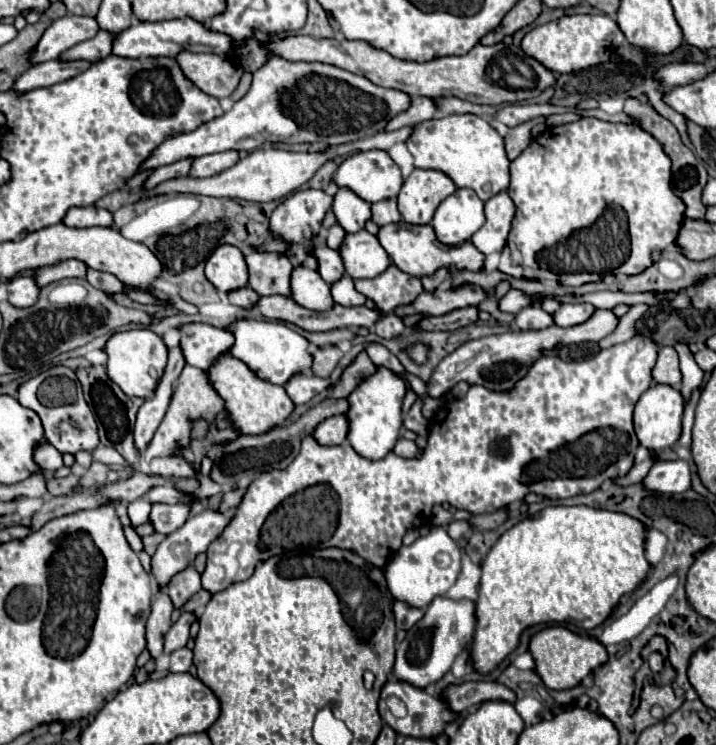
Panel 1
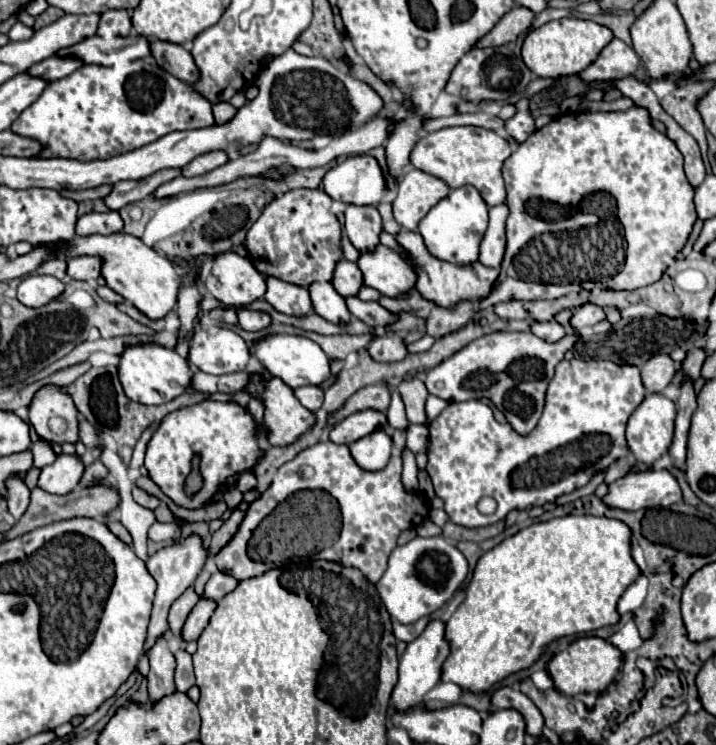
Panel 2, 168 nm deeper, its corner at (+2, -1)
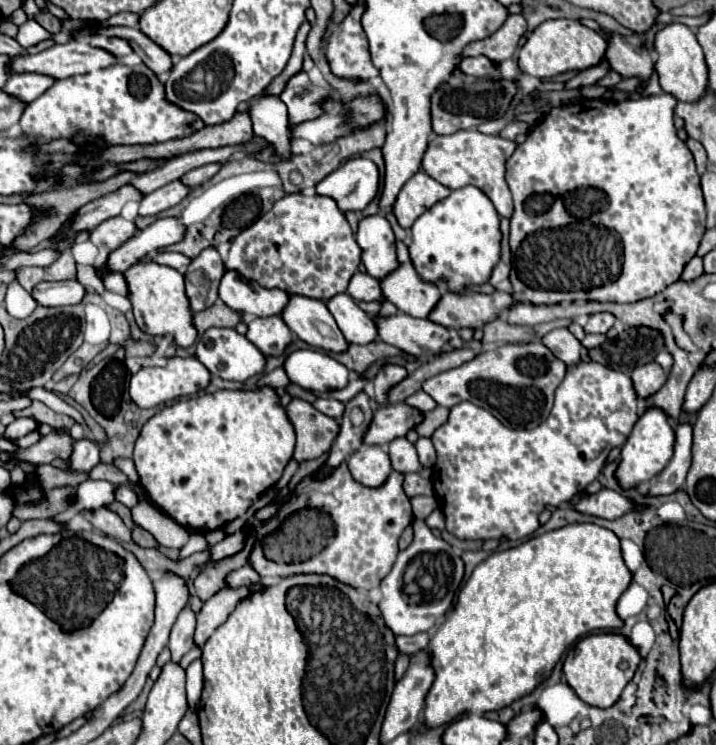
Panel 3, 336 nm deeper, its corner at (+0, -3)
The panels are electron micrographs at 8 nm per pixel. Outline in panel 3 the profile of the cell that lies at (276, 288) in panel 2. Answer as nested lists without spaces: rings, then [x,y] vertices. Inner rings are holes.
[[[291,294],[281,318],[295,336],[311,346],[331,352],[347,350],[347,342],[323,300]]]

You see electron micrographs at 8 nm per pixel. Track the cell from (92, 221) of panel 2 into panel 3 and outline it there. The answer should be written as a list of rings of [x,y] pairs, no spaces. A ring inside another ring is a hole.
[[[115,216],[115,218],[109,218],[109,220],[101,222],[99,226],[95,226],[89,232],[89,240],[99,248],[99,252],[109,254],[109,250],[115,250],[121,242],[125,242],[125,238],[131,238],[135,232],[137,232],[137,228],[133,222],[129,222],[121,216]]]

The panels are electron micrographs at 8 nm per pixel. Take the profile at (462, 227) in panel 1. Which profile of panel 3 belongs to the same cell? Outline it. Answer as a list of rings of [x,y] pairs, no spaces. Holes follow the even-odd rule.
[[[475,186],[453,190],[449,198],[437,202],[417,218],[411,228],[413,242],[409,246],[415,270],[427,282],[447,286],[453,292],[465,292],[467,284],[483,284],[489,280],[489,270],[497,264],[501,254],[499,214],[491,200]]]

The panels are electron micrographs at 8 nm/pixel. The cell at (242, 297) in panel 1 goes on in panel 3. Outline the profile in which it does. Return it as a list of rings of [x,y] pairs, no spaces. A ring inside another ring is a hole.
[[[279,316],[273,318],[253,318],[247,324],[247,340],[251,340],[263,354],[279,356],[285,346],[293,340],[293,332],[281,322]]]

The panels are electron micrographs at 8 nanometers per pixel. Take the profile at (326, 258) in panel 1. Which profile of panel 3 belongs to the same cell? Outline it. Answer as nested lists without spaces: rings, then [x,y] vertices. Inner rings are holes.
[[[361,272],[353,274],[353,278],[347,286],[347,294],[353,300],[379,300],[379,302],[383,302],[379,280],[369,276],[367,272],[365,274],[361,274]]]

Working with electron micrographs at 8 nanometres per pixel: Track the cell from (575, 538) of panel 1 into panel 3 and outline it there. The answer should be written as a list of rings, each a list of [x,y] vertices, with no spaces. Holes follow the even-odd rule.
[[[591,522],[567,524],[533,536],[521,546],[493,552],[473,570],[457,596],[457,606],[429,642],[435,682],[425,700],[425,722],[429,726],[441,726],[461,712],[483,714],[499,710],[529,694],[551,674],[561,654],[583,634],[589,630],[623,626],[623,620],[615,612],[615,604],[631,580],[633,574],[621,558],[621,540],[617,534]]]

